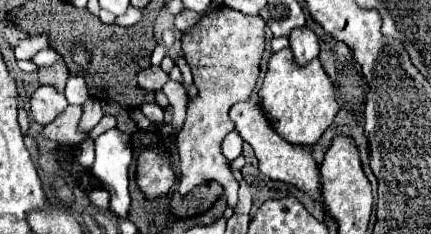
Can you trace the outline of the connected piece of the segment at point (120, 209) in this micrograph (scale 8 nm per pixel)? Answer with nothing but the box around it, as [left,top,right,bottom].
[91,129,133,217]

